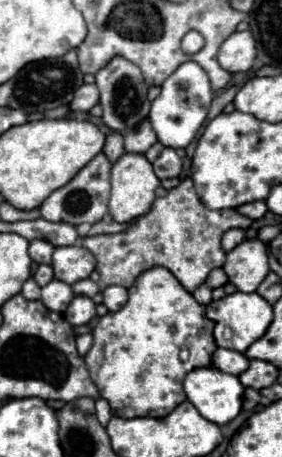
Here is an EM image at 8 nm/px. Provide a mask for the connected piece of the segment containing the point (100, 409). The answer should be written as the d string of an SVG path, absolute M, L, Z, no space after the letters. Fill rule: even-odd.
M102 397L96 401L96 417L98 417L98 421L102 423L102 427L106 427L108 421L110 421L110 417L112 417L110 405L108 405L106 399L102 399Z

